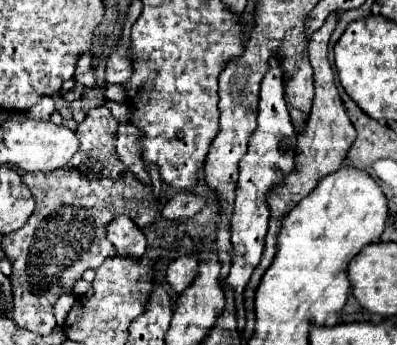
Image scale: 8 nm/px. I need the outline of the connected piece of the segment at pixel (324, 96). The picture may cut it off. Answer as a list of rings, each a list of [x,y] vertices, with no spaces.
[[[332,14],[326,20],[326,24],[316,34],[312,34],[310,44],[308,44],[308,58],[310,58],[310,64],[314,68],[316,96],[314,96],[312,112],[308,116],[304,132],[298,136],[298,142],[296,142],[296,154],[300,154],[300,158],[296,158],[296,170],[292,170],[292,174],[288,178],[284,178],[284,182],[280,182],[280,186],[276,186],[276,190],[272,190],[272,194],[268,194],[270,224],[268,224],[266,244],[264,244],[262,260],[256,266],[256,270],[250,276],[250,282],[246,284],[246,290],[244,290],[244,306],[246,306],[248,314],[254,312],[254,290],[258,288],[260,278],[264,276],[264,272],[268,270],[268,266],[274,260],[278,234],[282,230],[282,218],[288,214],[288,210],[292,210],[292,206],[296,206],[302,198],[306,198],[324,176],[336,172],[342,166],[342,162],[348,156],[348,150],[350,150],[352,142],[356,140],[356,130],[354,130],[354,126],[352,126],[352,122],[350,122],[350,118],[346,114],[346,108],[344,108],[344,104],[342,104],[342,100],[338,96],[338,88],[334,84],[334,72],[332,72],[330,62],[328,62],[328,38],[334,32],[334,26],[336,26],[336,14]]]

